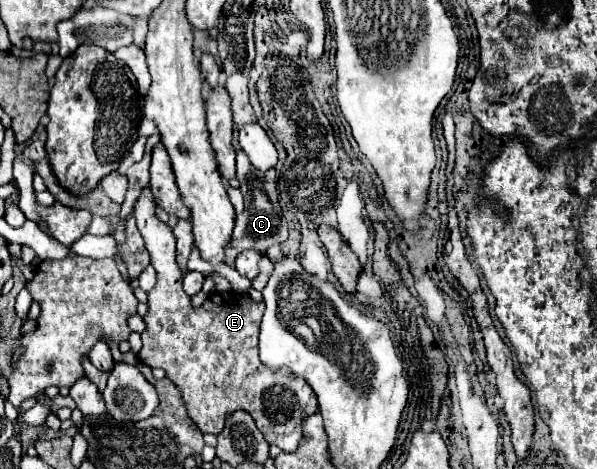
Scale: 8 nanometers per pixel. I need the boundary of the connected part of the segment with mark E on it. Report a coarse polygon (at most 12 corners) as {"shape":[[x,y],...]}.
{"shape":[[150,186],[136,226],[158,282],[138,358],[180,388],[202,434],[248,412],[298,446],[316,394],[258,358],[264,302],[190,304]]}

